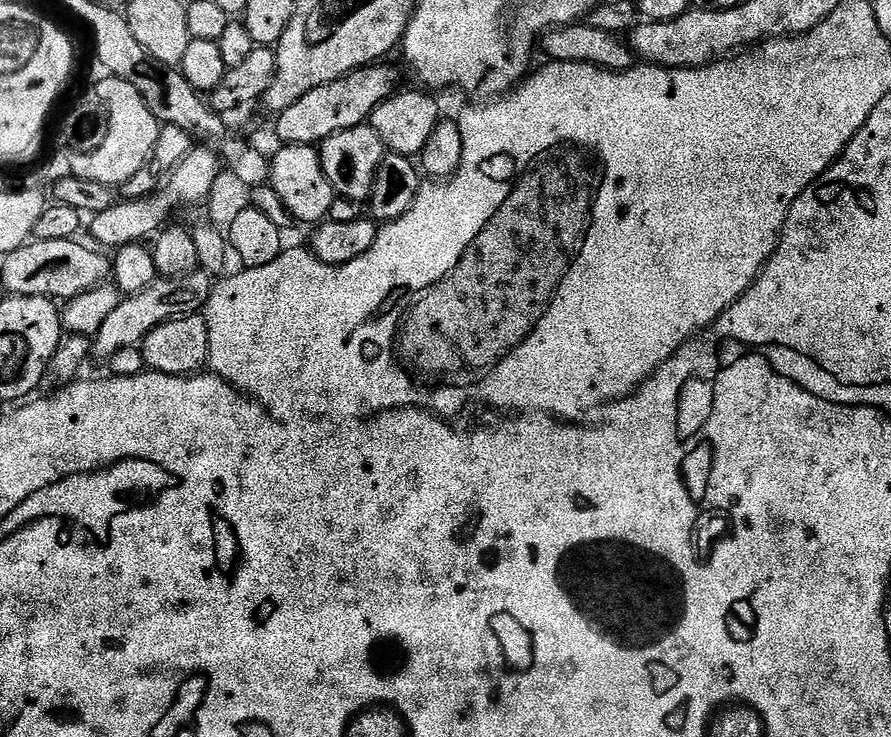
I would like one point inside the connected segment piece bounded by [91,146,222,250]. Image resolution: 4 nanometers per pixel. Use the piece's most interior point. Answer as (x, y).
(129, 222)

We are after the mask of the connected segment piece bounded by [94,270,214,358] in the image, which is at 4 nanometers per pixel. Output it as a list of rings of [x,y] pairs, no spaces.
[[[199,270],[186,276],[172,279],[157,278],[146,290],[134,296],[125,296],[120,301],[118,310],[109,314],[106,322],[102,322],[102,330],[98,330],[94,337],[94,352],[97,356],[110,358],[118,354],[123,348],[134,348],[143,344],[146,334],[167,320],[175,320],[181,316],[190,316],[199,313],[208,303],[214,280],[207,272]]]

